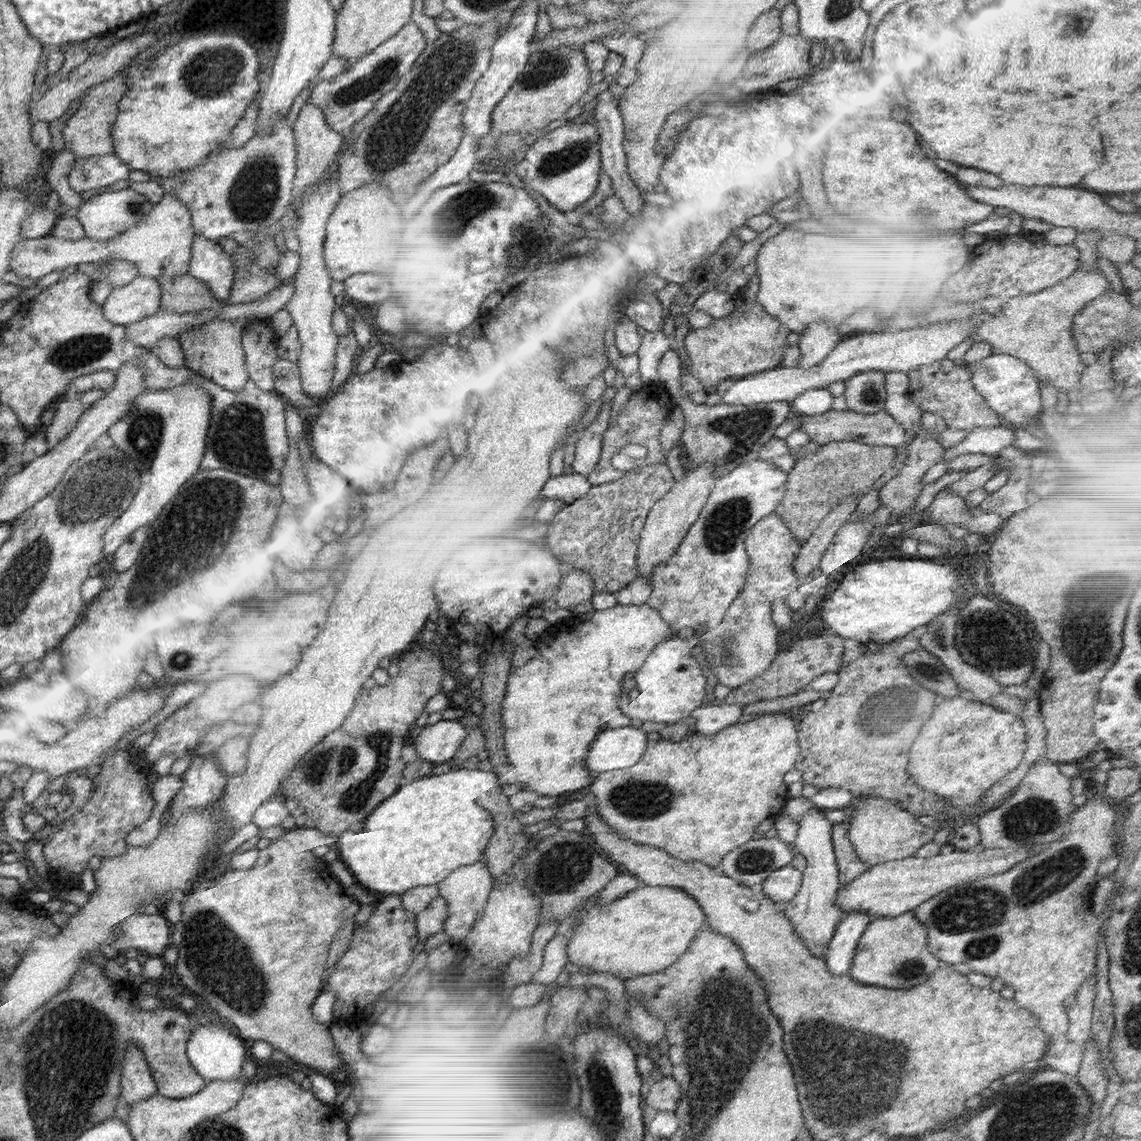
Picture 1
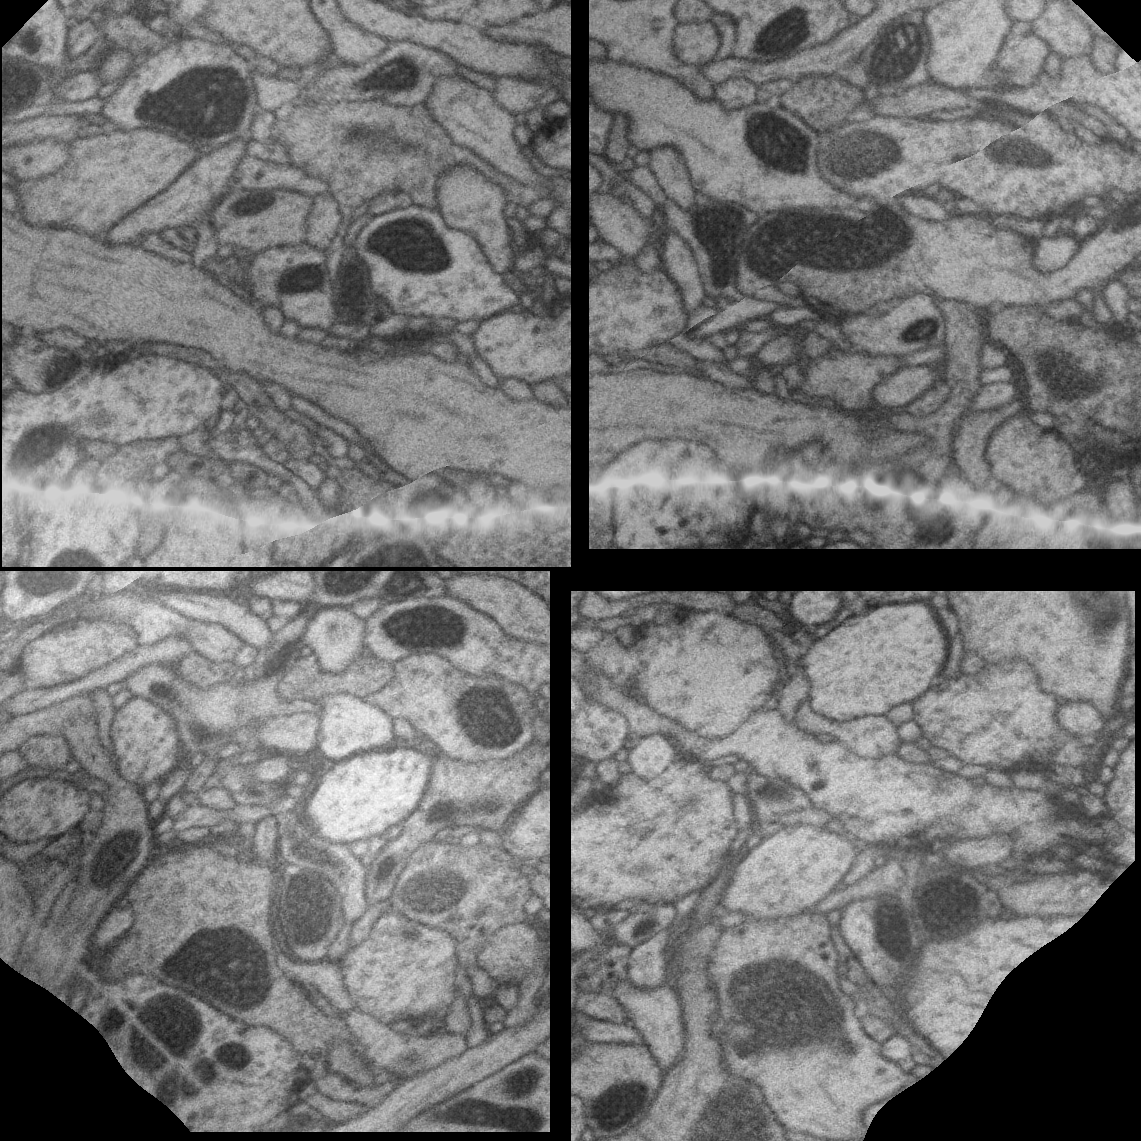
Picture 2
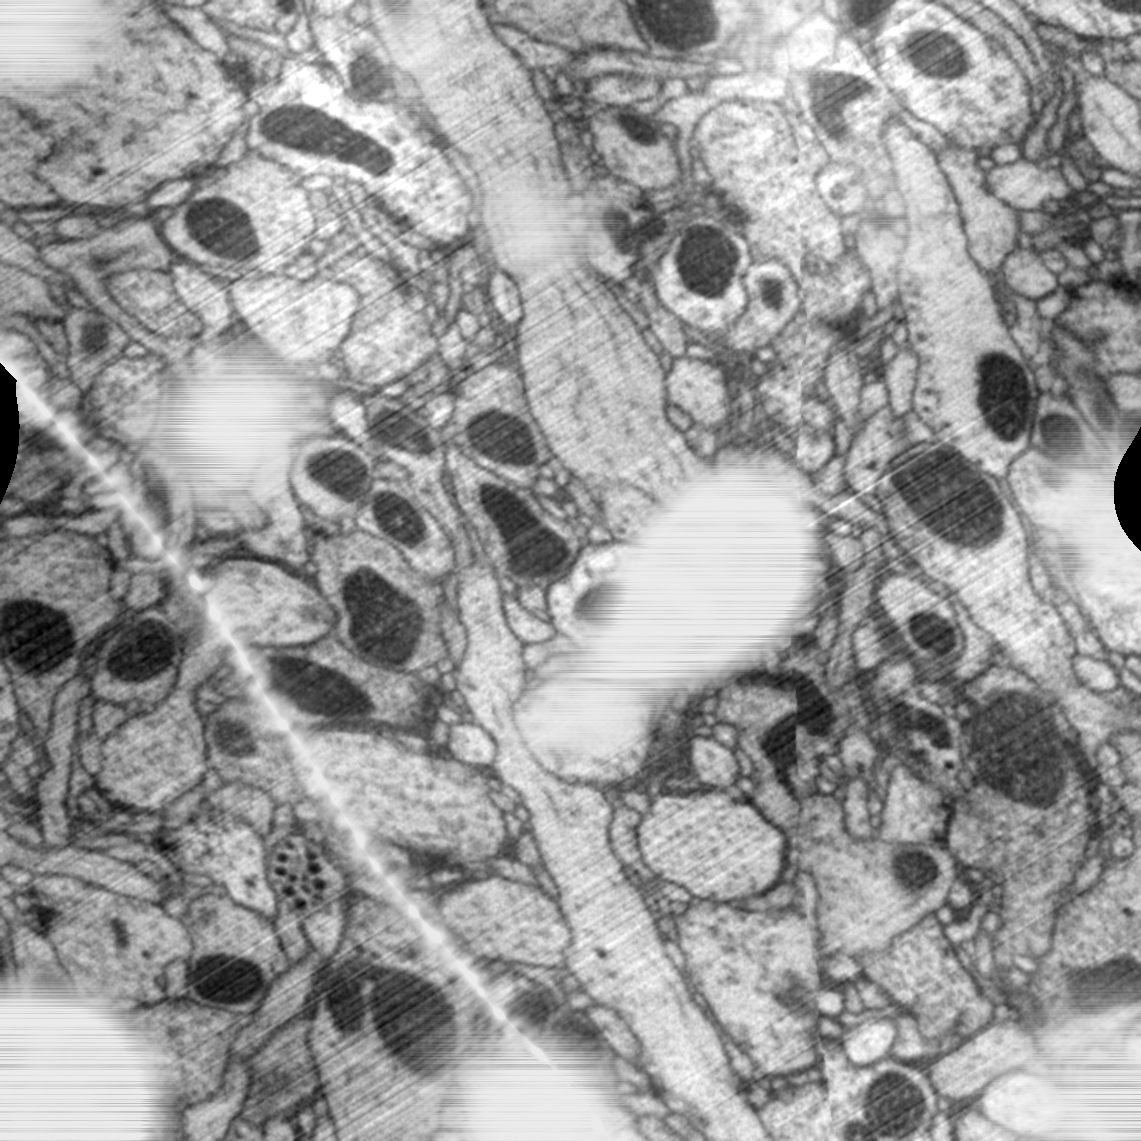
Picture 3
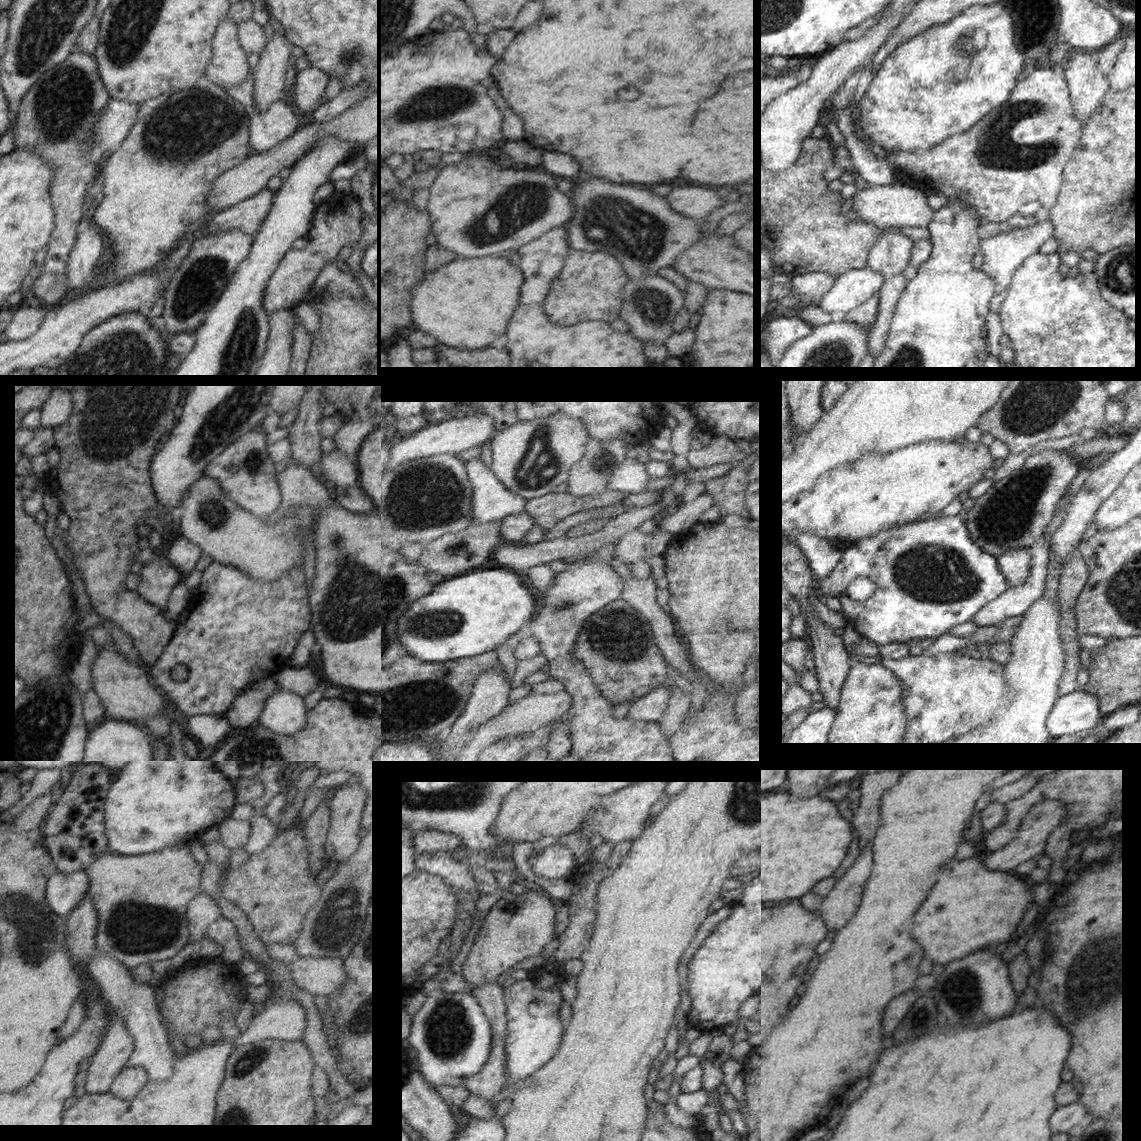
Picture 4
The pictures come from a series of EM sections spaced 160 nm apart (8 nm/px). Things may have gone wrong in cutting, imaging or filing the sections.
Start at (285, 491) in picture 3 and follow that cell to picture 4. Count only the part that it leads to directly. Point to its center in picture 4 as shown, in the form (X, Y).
(490, 502)

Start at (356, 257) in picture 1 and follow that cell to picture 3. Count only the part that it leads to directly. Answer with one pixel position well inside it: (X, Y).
(772, 300)

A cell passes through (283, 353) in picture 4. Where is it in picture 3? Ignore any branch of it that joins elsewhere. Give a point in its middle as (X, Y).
(857, 755)

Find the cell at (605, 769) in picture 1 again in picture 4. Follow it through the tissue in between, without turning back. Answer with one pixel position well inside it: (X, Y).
(1076, 711)

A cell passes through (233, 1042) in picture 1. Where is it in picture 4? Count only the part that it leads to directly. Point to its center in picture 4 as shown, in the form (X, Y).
(284, 713)

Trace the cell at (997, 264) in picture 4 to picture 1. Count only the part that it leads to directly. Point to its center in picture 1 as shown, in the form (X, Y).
(257, 282)

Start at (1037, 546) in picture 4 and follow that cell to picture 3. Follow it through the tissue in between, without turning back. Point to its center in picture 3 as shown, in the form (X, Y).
(531, 630)

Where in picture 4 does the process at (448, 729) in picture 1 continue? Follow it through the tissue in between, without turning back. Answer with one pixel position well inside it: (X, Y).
(771, 849)

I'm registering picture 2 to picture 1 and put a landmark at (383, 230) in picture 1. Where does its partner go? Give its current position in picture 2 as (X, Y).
(453, 197)

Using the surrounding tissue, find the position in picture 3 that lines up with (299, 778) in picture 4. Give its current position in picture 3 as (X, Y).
(80, 826)

